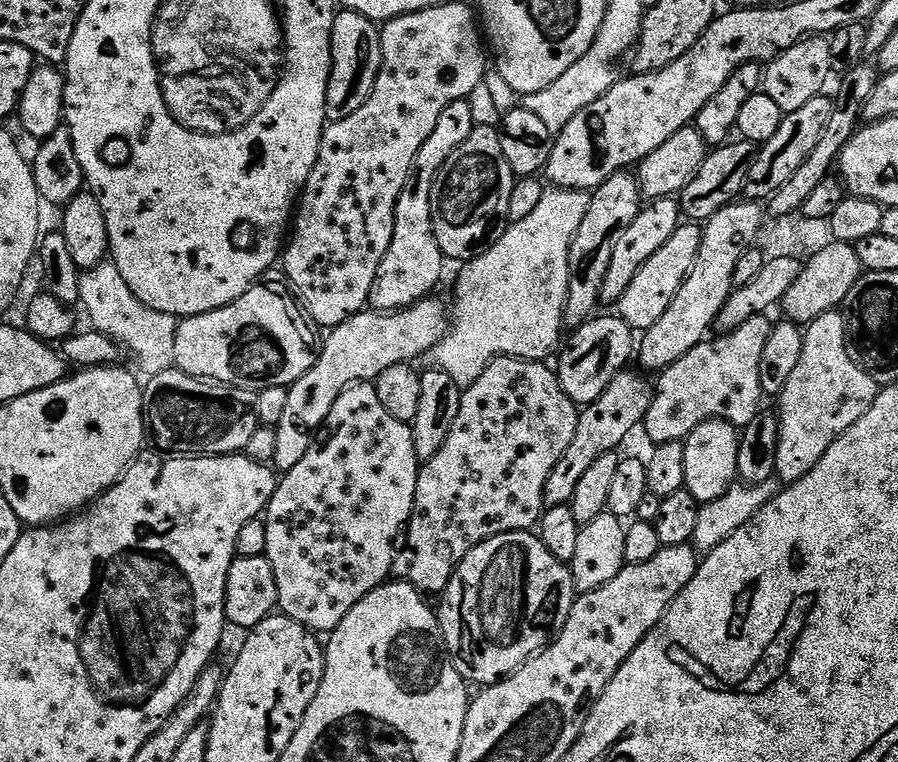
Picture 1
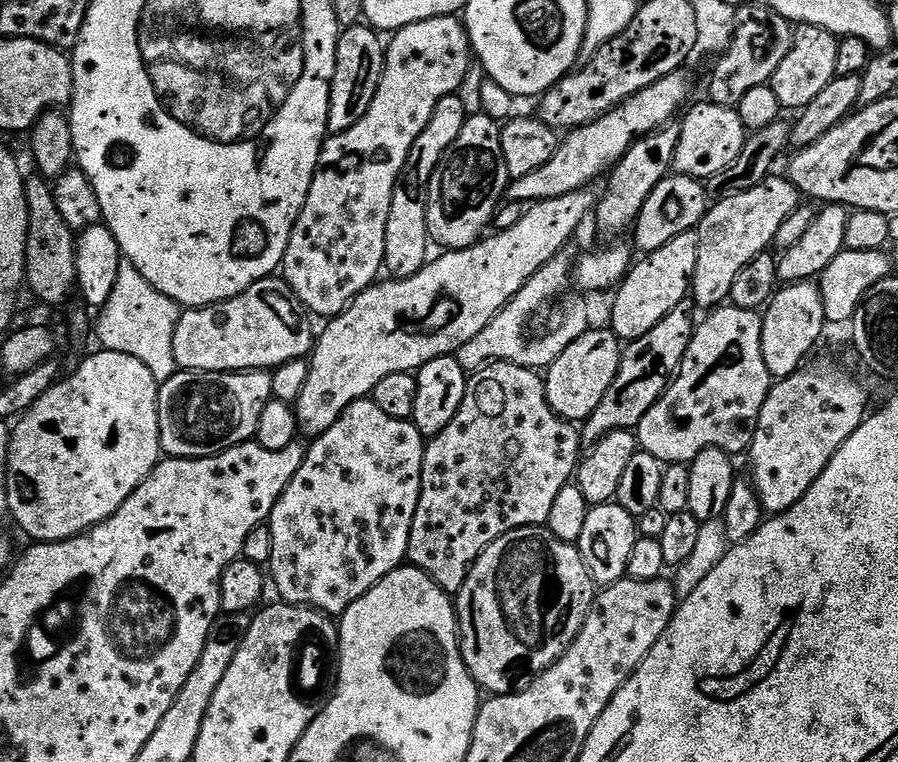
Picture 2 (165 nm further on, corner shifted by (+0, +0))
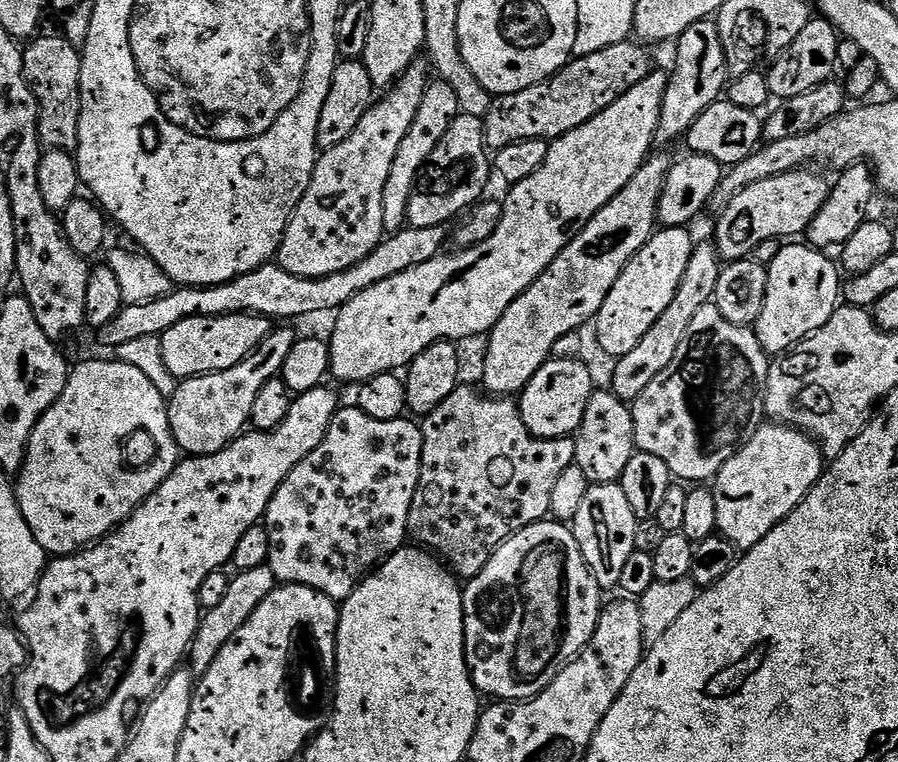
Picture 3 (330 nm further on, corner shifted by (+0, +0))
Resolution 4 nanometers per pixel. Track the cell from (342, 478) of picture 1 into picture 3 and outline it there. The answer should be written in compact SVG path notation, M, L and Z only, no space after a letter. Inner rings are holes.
M341 407L330 422L326 438L322 438L322 446L294 466L264 511L263 523L270 534L267 565L274 570L277 581L310 586L331 600L343 602L377 565L405 547L408 515L420 477L423 441L421 425L411 424L408 418L378 422L378 418L370 418L361 408Z

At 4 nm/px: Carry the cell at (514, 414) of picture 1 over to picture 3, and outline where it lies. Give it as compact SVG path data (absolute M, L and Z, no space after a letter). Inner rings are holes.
M467 386L456 388L454 394L450 394L450 398L446 398L446 402L442 402L434 411L423 417L422 431L424 433L424 441L422 442L420 477L418 478L418 486L416 487L416 493L410 506L410 514L408 515L408 531L411 539L416 539L413 541L417 545L435 553L457 577L463 578L465 581L473 580L486 566L486 562L490 562L490 558L496 552L496 549L509 540L515 532L521 532L526 526L536 524L549 515L550 494L554 490L554 485L558 483L558 477L571 464L576 463L575 439L560 436L556 440L539 440L539 438L530 434L530 430L526 430L526 422L522 422L520 406L515 399L493 398L491 395L481 391L479 387L477 388L467 388Z

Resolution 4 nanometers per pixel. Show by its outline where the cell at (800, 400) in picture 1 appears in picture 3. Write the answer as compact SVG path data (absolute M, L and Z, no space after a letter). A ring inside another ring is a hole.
M775 422L761 424L758 431L748 439L722 466L722 470L714 477L714 491L716 493L716 509L719 535L729 540L738 550L753 548L774 526L778 526L804 500L806 493L819 482L826 471L826 457L817 441L799 428L781 426Z

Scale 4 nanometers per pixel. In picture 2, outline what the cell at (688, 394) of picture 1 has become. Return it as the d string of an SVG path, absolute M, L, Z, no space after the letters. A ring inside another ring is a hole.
M717 306L707 313L708 316L704 321L695 325L692 333L692 341L686 350L686 354L682 358L682 362L678 366L676 375L668 382L668 388L658 398L658 402L654 402L654 406L650 406L650 410L646 410L646 418L642 418L642 422L634 429L638 444L641 449L650 454L654 454L654 458L658 458L661 464L667 466L670 464L687 464L691 465L694 458L698 458L698 454L707 448L720 448L723 452L729 454L747 453L752 446L752 435L756 429L756 419L760 417L762 406L768 397L768 391L772 389L774 377L770 374L770 370L766 370L766 358L762 358L762 316L759 311L751 312L750 310L742 310L731 306Z

